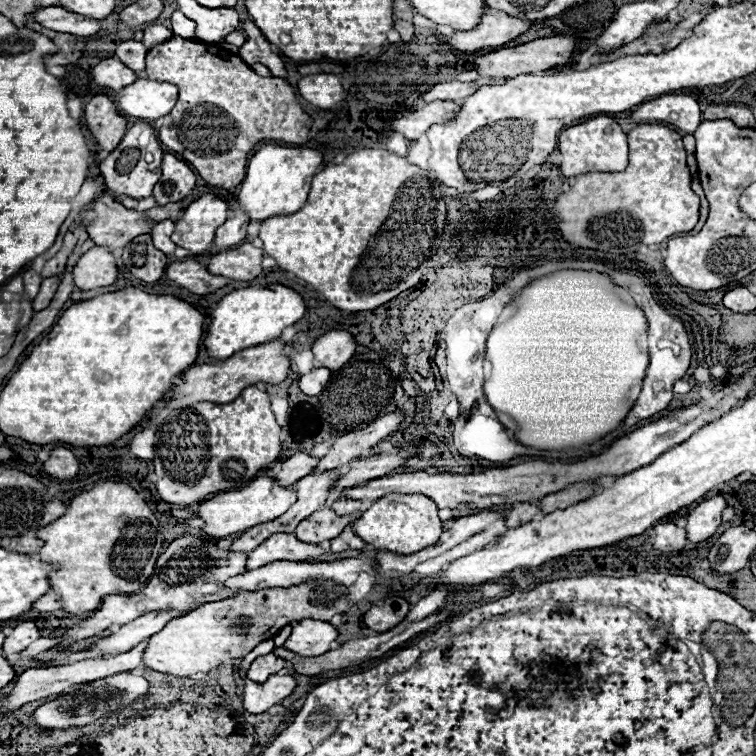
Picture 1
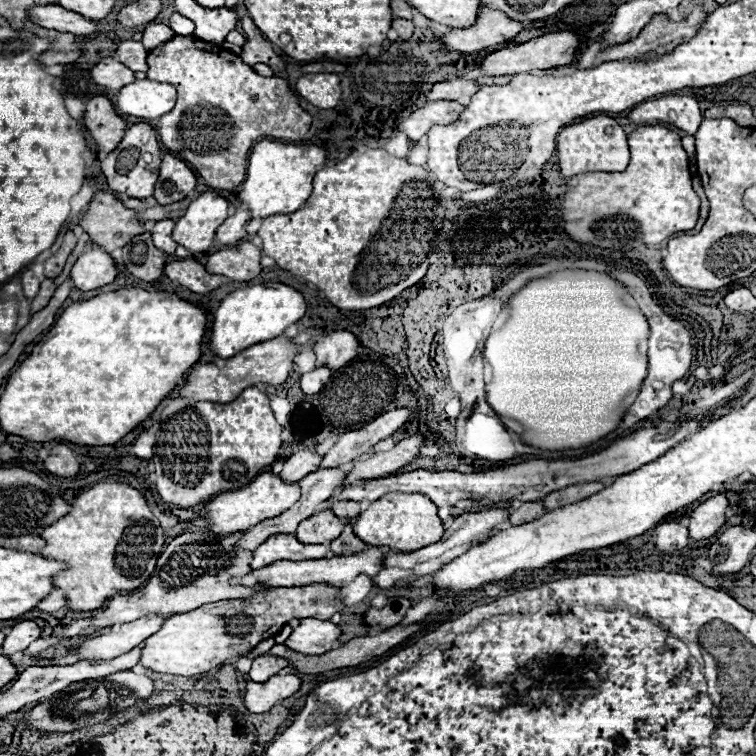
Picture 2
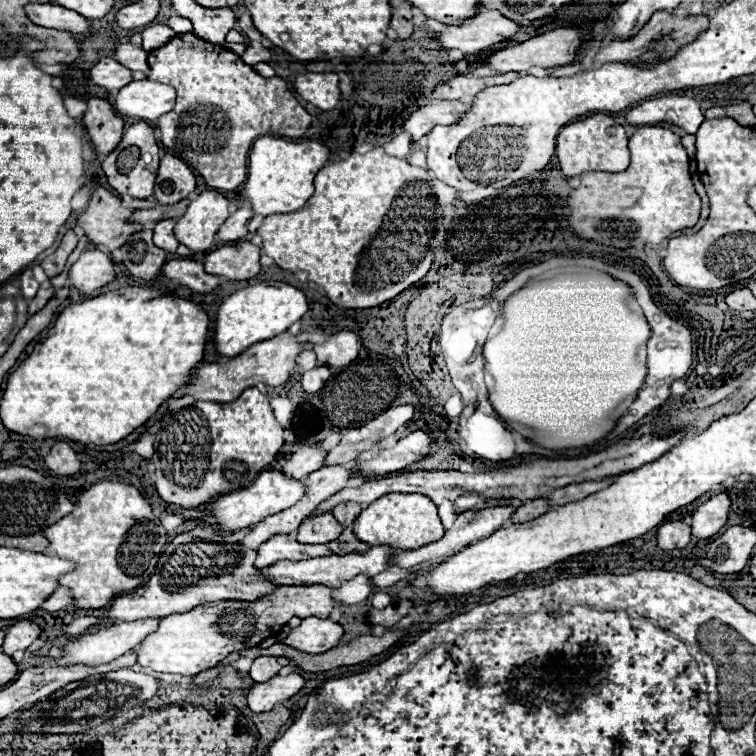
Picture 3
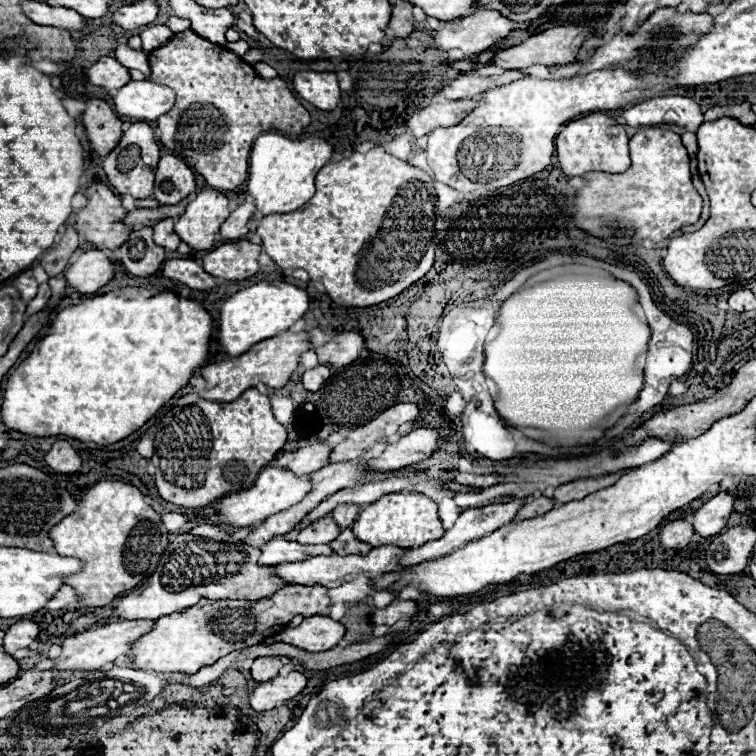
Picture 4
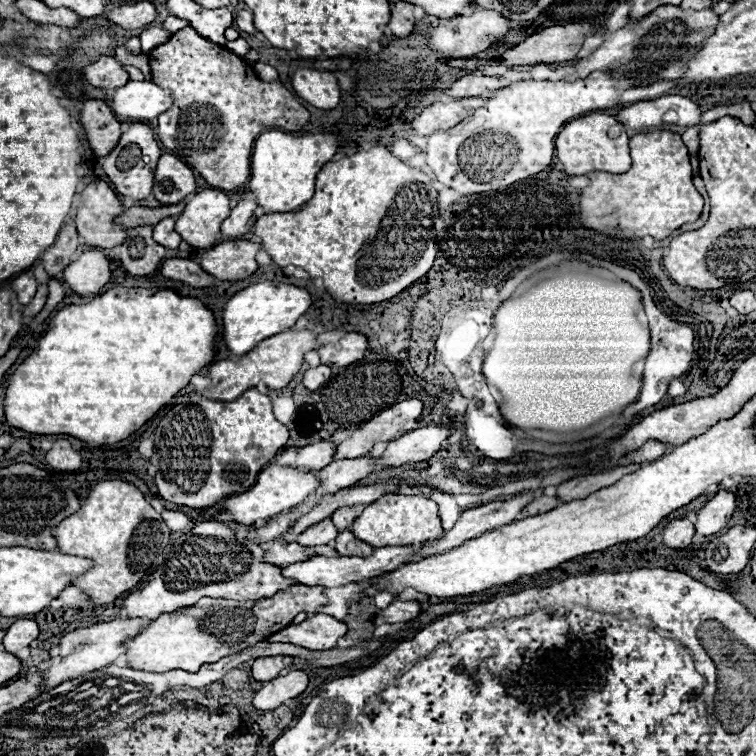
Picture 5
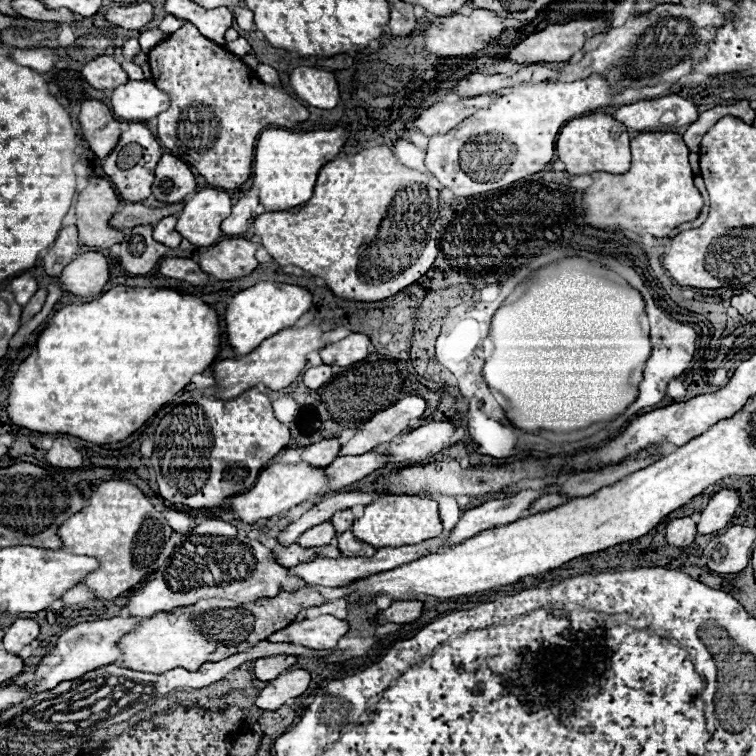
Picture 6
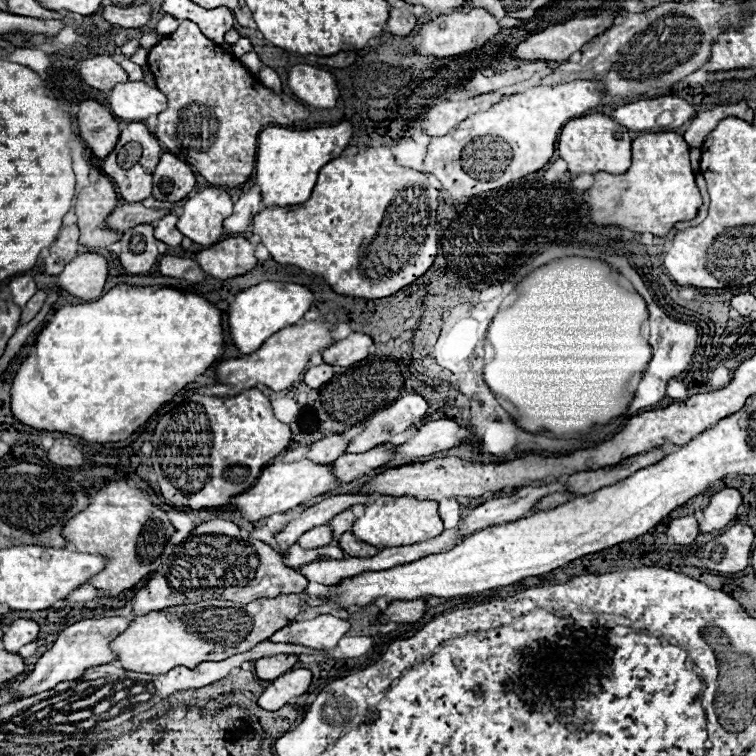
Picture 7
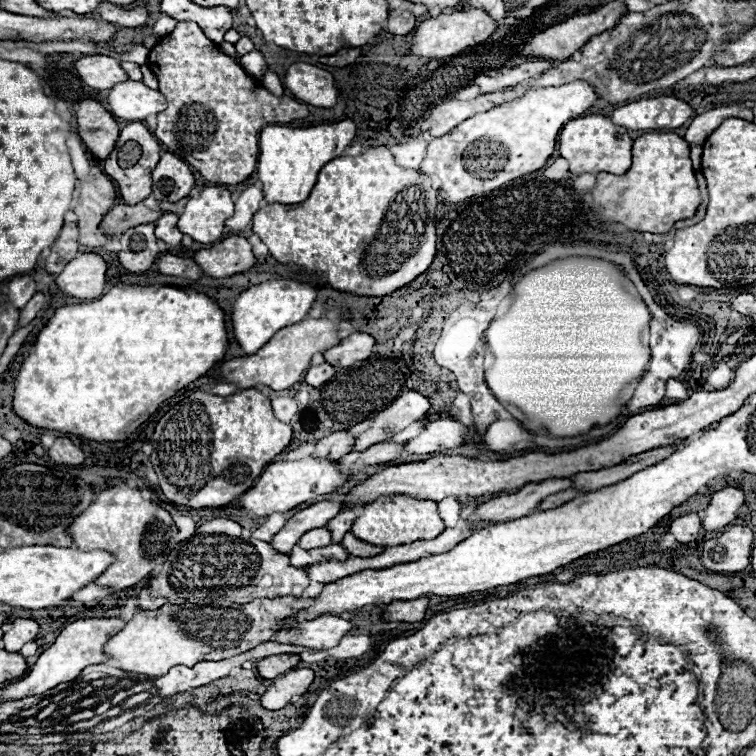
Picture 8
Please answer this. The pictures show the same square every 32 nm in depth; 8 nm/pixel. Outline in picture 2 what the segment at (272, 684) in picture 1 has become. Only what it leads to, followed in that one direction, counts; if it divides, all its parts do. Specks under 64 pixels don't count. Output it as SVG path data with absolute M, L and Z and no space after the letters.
M276 674L262 684L248 682L246 696L244 696L246 708L250 712L256 712L256 714L268 712L278 702L290 698L300 688L300 684L302 684L302 680L296 674L288 674L288 676L278 676Z

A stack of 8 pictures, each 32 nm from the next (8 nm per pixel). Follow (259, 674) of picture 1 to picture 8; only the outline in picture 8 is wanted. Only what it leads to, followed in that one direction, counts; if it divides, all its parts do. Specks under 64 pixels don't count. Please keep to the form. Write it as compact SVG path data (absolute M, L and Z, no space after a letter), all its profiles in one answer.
M276 654L276 656L268 656L258 660L258 674L262 678L276 678L278 674L286 674L292 668L296 668L296 664L300 662L298 654Z

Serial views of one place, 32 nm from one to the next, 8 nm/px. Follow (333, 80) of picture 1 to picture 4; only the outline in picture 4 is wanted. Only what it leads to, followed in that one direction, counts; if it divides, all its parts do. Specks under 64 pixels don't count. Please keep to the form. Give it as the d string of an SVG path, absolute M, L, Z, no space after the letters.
M302 70L294 76L294 90L306 102L320 110L334 110L340 102L340 88L334 72Z

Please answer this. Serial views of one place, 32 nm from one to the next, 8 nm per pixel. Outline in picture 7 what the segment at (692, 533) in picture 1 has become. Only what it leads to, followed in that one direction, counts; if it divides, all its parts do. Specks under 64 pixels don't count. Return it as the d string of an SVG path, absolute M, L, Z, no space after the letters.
M724 488L710 498L704 518L700 520L700 532L722 530L728 522L736 518L738 506L742 504L742 494L736 488Z

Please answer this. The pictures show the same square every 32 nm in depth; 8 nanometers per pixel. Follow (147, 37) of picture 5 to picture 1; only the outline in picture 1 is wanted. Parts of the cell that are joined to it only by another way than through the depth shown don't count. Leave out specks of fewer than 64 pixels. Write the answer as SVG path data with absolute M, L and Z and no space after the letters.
M150 24L144 30L144 40L142 42L144 42L146 48L152 48L154 44L162 44L170 36L172 36L172 30L168 30L166 26L162 26L162 24Z

